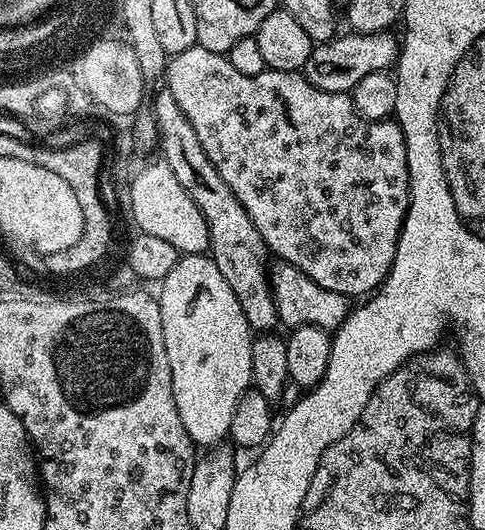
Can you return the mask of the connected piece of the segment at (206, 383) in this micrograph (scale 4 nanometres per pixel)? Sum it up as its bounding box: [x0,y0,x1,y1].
[158,256,254,447]

